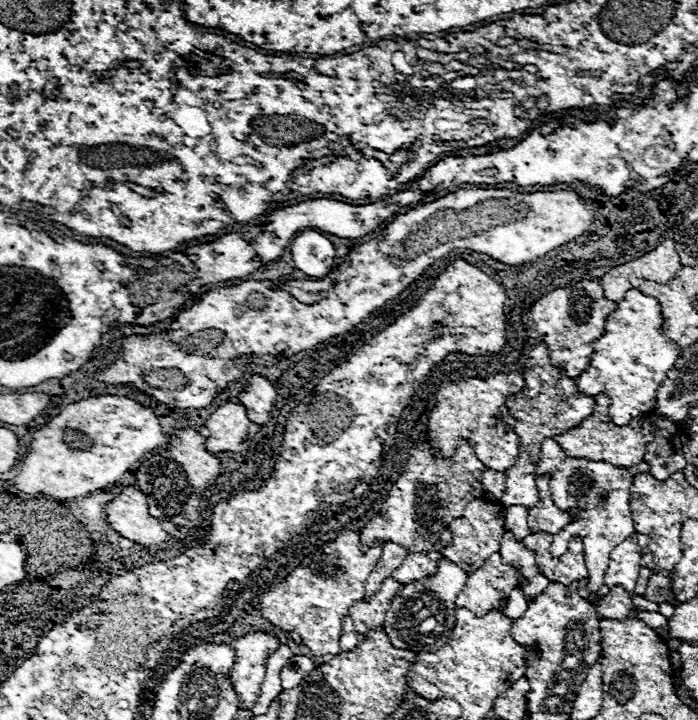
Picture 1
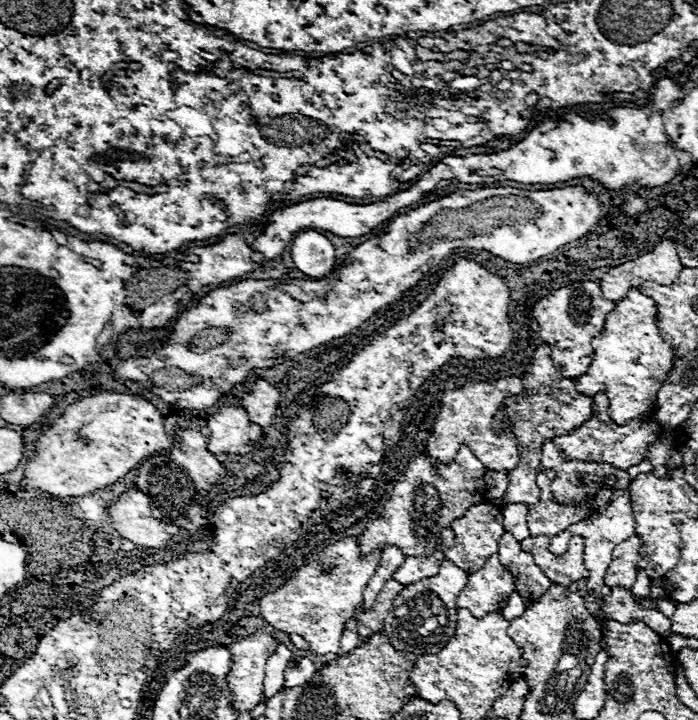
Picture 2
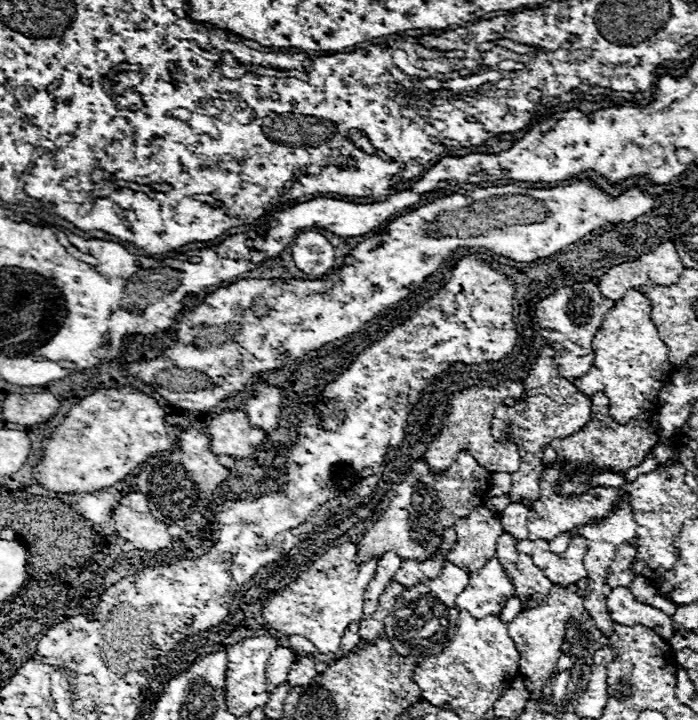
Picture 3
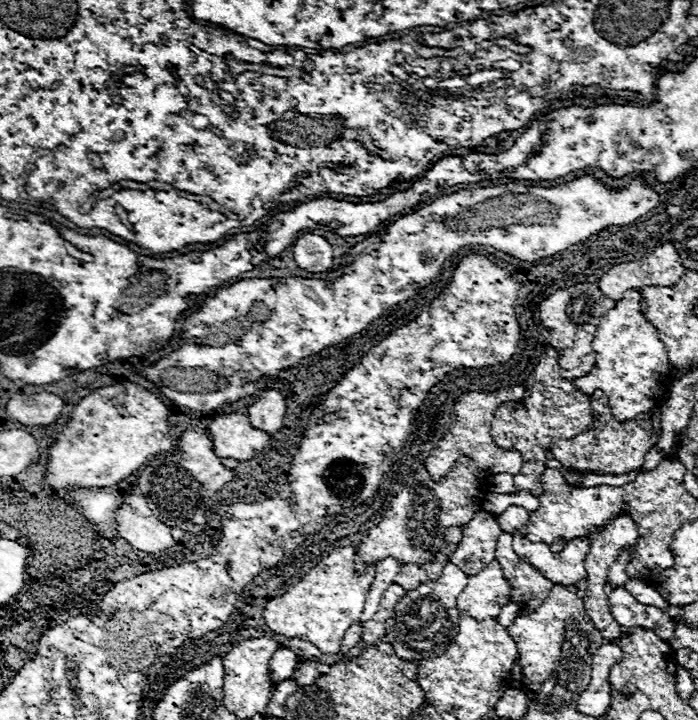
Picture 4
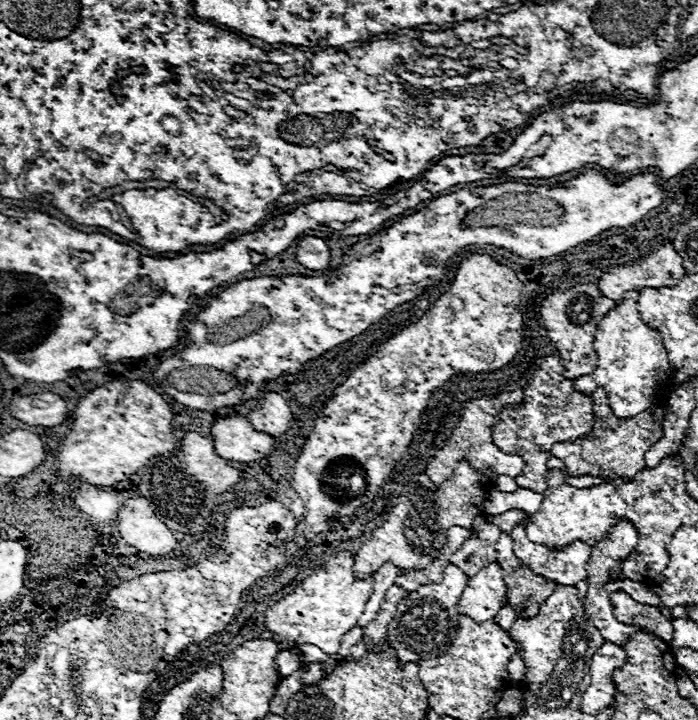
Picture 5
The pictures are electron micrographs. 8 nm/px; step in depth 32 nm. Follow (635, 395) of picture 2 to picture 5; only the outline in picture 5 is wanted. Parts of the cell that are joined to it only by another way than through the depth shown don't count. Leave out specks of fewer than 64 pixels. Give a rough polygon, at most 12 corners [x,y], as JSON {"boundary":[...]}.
{"boundary":[[628,292],[598,326],[596,370],[619,418],[663,402],[670,362]]}

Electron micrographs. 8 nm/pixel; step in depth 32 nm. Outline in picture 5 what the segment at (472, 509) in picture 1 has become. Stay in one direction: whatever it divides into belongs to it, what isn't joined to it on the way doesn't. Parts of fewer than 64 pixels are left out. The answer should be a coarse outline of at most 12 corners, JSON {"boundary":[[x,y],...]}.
{"boundary":[[478,514],[468,538],[450,558],[468,576],[496,562],[502,530]]}

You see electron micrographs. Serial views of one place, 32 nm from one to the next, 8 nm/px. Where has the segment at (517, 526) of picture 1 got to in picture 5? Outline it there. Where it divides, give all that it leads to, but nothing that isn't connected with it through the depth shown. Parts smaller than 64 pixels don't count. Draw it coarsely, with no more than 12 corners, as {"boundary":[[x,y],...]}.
{"boundary":[[511,509],[498,516],[489,516],[503,532],[509,532],[526,512]]}

